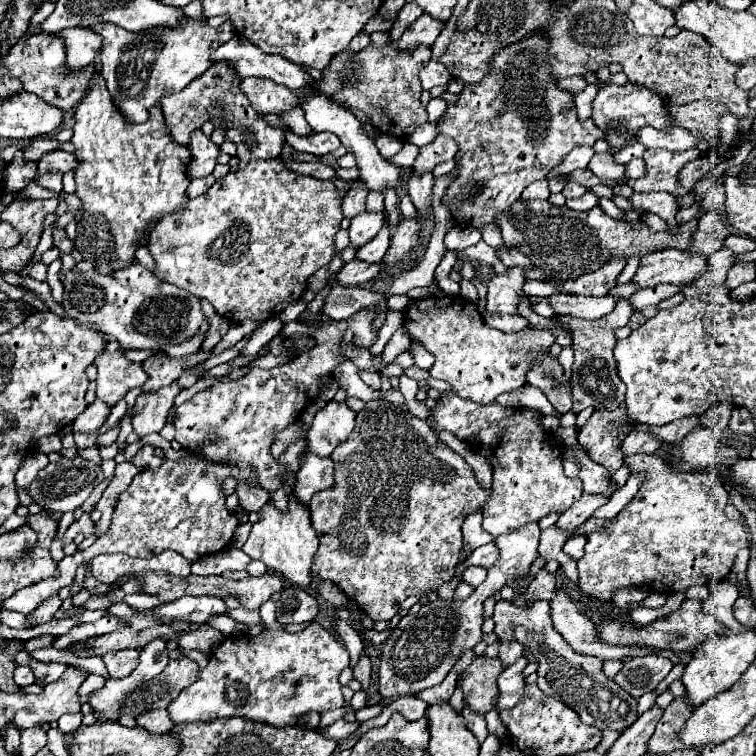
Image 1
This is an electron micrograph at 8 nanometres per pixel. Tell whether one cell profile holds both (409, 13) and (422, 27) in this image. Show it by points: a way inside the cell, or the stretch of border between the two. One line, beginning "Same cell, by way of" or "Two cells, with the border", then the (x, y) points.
Two cells, with the border (393, 41), (400, 40), (405, 30), (424, 12)

